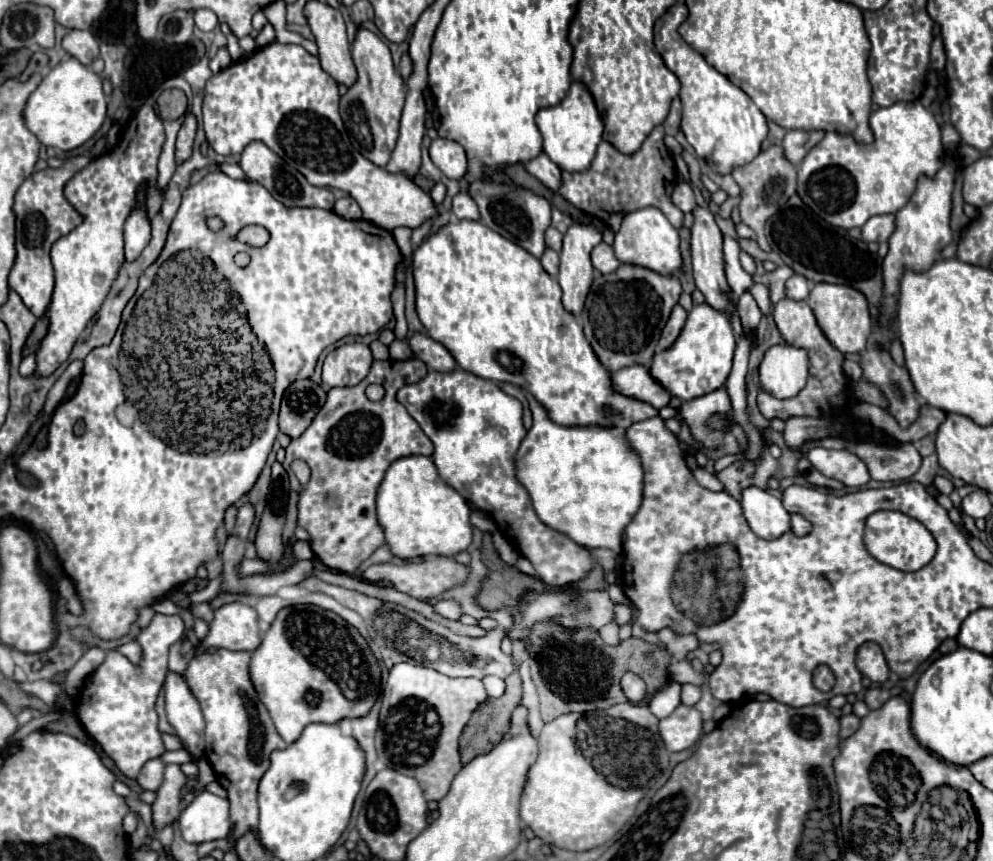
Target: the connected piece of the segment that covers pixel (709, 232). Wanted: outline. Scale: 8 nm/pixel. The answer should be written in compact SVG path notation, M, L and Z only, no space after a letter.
M695 206L693 210L693 216L695 216L695 222L693 222L693 228L691 228L691 256L693 256L693 278L695 278L695 284L697 288L705 294L707 302L717 308L717 310L725 310L729 300L735 300L735 296L727 294L729 286L727 286L727 280L725 280L725 274L723 274L723 252L721 252L721 242L723 242L723 234L711 214L709 208L705 206Z

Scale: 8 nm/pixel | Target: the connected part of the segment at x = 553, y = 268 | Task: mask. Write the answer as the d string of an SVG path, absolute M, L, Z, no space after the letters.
M547 248L545 254L541 256L541 264L551 276L557 276L557 272L559 272L559 254L555 250Z

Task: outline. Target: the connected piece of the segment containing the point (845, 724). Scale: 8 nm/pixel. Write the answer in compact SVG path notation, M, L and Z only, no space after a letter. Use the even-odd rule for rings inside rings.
M849 714L849 716L841 716L839 718L839 722L841 722L841 738L845 740L845 738L849 738L849 736L853 736L855 732L857 732L857 728L861 726L861 718L857 718L855 714Z

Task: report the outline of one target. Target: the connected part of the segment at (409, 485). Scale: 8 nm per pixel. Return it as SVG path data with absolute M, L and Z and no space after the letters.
M403 456L395 460L377 492L377 518L379 524L385 530L387 546L397 558L415 558L415 556L453 556L461 550L467 550L473 540L473 526L469 522L471 508L465 502L465 498L451 490L449 486L443 486L435 464L429 456Z

